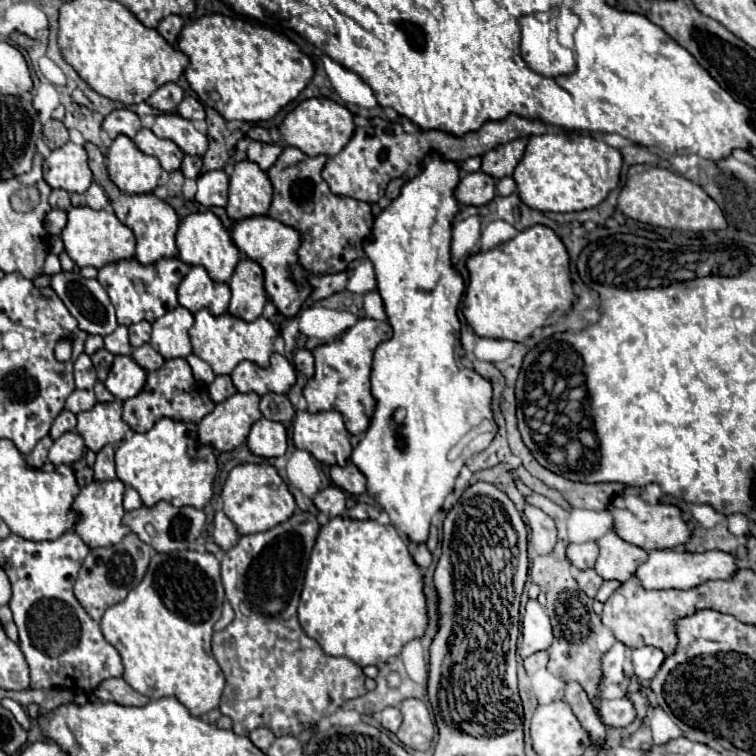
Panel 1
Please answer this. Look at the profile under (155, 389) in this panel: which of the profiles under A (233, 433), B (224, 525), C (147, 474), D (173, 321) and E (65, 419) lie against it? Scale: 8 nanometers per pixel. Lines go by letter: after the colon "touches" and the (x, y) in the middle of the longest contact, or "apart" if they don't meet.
A: touches (206, 414)
B: apart
C: touches (170, 419)
D: touches (176, 357)
E: apart

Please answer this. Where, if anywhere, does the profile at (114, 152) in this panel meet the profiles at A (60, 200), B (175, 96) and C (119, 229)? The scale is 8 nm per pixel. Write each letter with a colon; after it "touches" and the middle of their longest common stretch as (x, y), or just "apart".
A: apart
B: apart
C: apart

